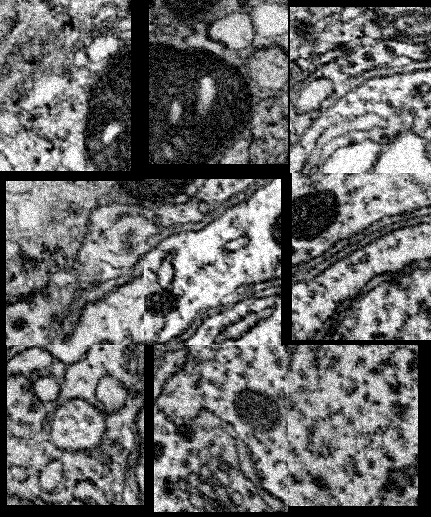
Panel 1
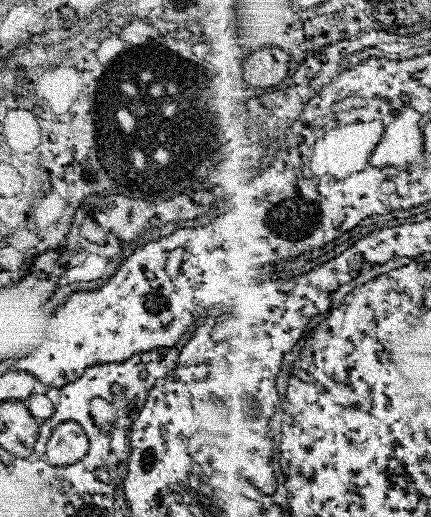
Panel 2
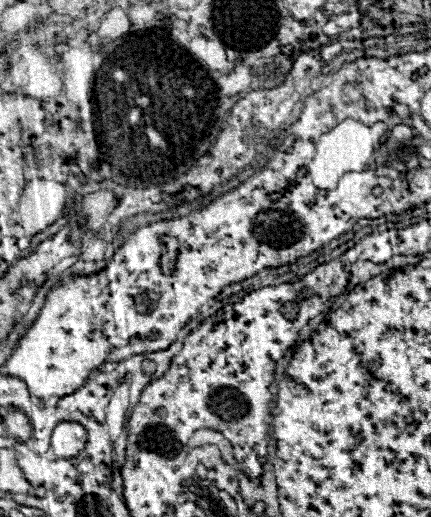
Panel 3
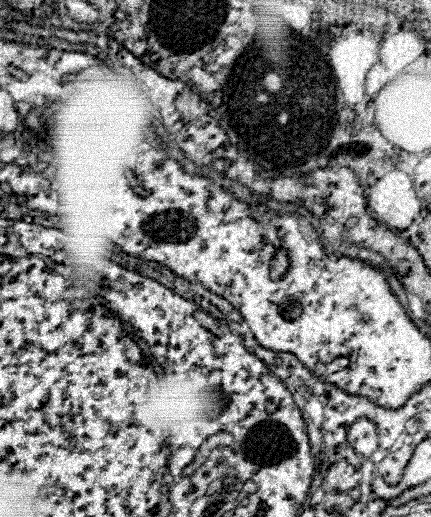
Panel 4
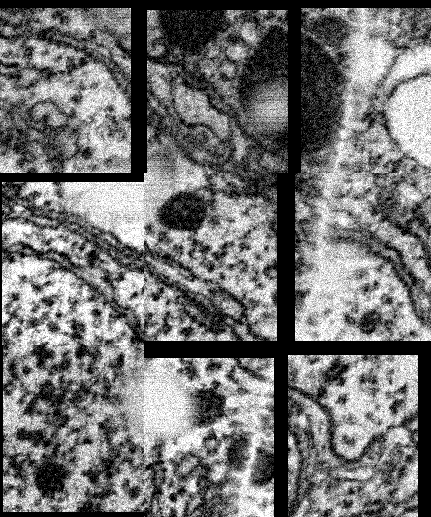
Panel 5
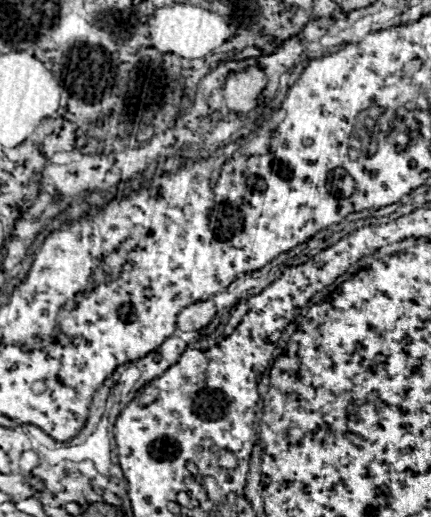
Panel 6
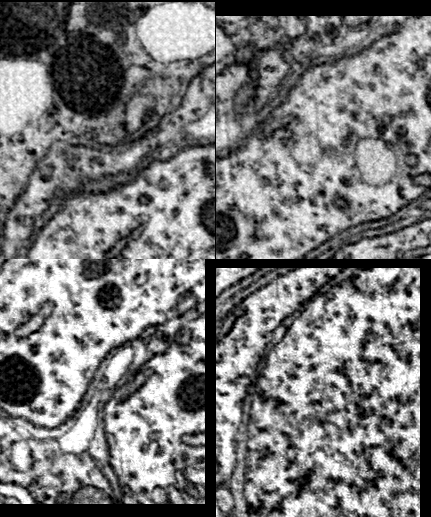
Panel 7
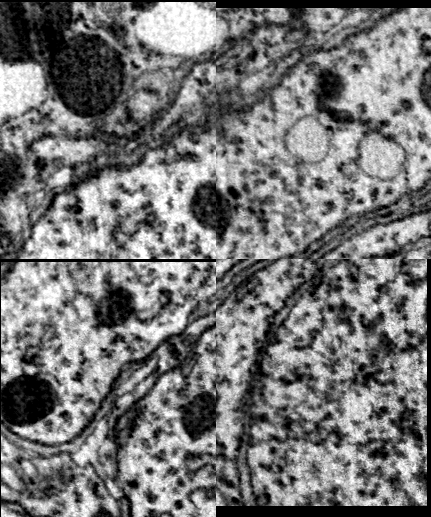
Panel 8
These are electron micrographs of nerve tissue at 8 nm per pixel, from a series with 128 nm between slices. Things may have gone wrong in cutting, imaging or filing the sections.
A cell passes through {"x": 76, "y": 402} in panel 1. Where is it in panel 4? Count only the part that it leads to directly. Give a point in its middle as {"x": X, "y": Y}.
{"x": 361, "y": 436}

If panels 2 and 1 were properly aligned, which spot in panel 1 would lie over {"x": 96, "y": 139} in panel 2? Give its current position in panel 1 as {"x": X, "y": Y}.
{"x": 83, "y": 132}

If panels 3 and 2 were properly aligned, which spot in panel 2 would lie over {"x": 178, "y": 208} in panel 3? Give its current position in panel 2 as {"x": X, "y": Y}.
{"x": 178, "y": 213}

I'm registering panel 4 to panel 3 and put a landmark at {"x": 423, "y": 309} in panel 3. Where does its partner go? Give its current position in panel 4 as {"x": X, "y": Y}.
{"x": 7, "y": 309}

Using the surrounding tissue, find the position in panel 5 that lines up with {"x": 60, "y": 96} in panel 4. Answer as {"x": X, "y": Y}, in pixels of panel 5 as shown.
{"x": 48, "y": 95}

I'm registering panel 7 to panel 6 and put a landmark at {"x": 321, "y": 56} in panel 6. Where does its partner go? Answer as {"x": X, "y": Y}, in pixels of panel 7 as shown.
{"x": 321, "y": 72}

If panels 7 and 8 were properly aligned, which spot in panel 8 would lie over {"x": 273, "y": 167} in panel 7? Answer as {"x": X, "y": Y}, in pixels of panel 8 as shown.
{"x": 273, "y": 159}

